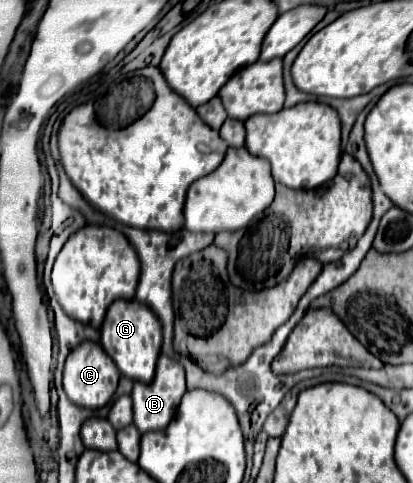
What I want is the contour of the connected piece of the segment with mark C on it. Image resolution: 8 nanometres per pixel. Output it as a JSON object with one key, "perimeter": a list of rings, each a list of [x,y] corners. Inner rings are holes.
{"perimeter":[[[85,340],[77,348],[73,348],[67,356],[65,370],[63,370],[63,388],[73,404],[79,404],[83,408],[101,408],[113,398],[119,378],[121,374],[115,368],[115,362],[111,360],[111,356],[103,352],[103,346],[97,342]]]}

